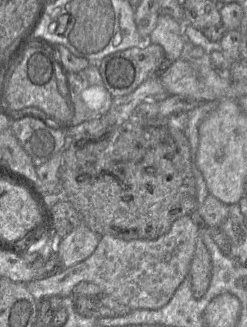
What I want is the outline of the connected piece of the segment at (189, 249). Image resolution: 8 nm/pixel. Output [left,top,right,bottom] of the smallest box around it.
[26,215,200,310]

